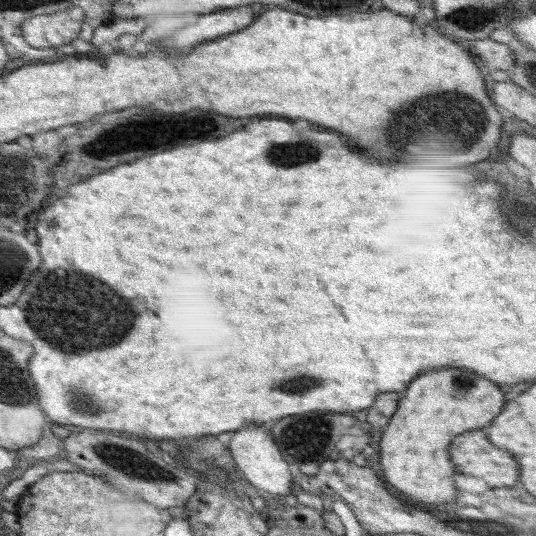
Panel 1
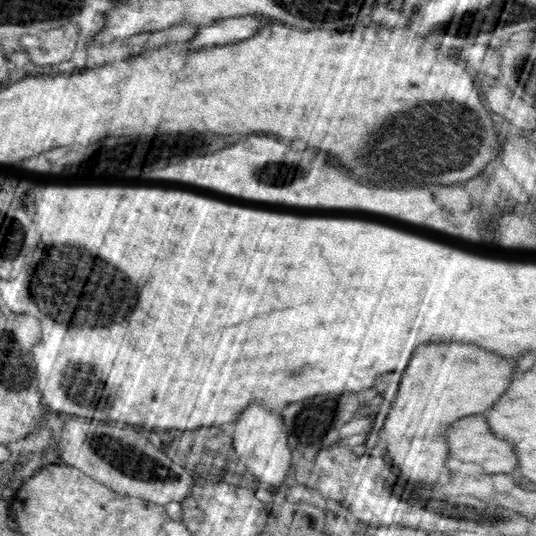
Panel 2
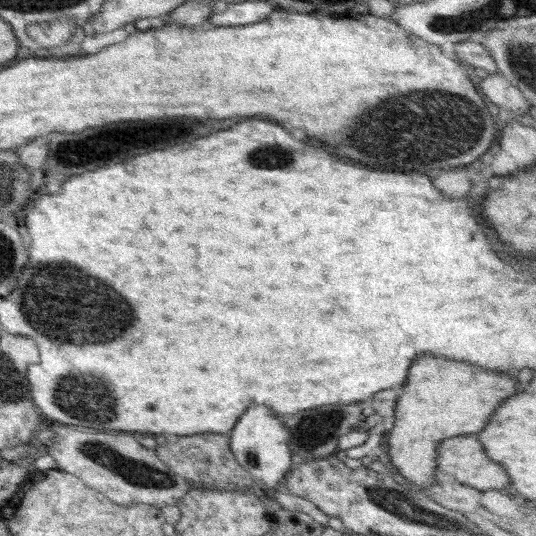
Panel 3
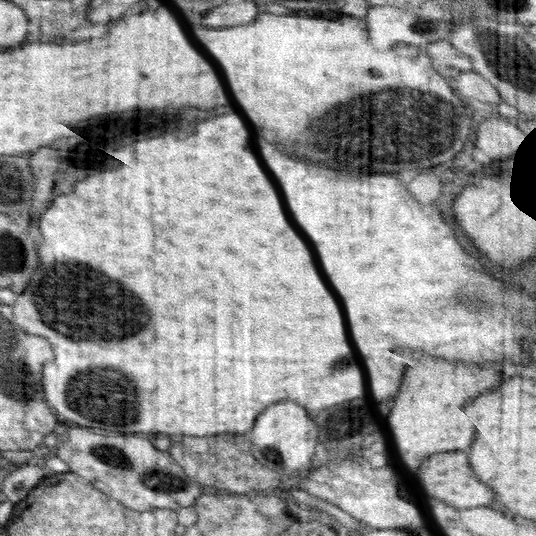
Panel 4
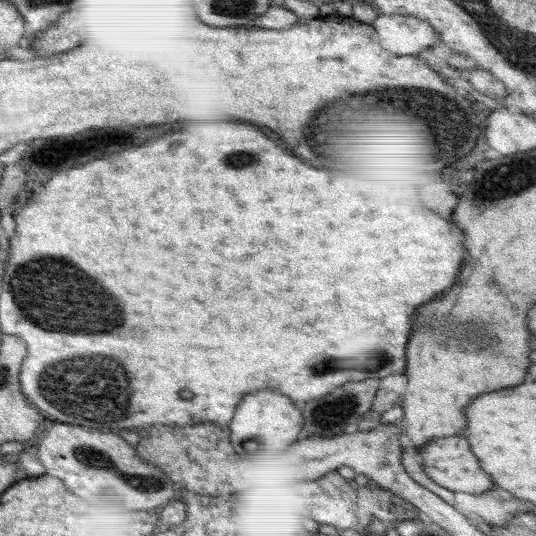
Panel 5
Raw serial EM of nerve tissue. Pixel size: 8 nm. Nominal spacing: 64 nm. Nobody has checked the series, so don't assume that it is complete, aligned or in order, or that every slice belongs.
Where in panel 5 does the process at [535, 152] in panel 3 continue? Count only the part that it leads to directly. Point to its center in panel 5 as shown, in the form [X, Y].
[507, 133]

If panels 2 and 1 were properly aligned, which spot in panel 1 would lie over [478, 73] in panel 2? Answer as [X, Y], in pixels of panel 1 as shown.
[479, 67]

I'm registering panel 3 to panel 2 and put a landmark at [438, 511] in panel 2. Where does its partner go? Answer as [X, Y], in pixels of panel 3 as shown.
[436, 523]

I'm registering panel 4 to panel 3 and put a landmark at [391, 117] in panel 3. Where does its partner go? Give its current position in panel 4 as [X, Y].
[370, 117]

